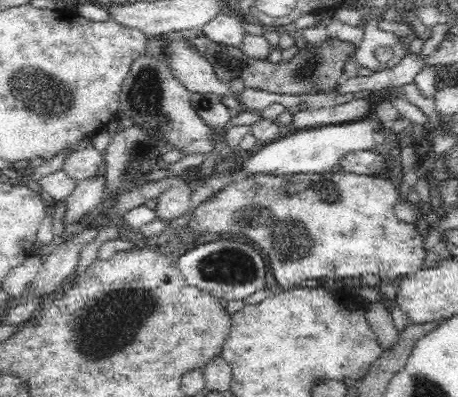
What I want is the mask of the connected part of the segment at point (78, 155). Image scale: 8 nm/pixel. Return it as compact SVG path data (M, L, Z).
M88 145L72 151L65 159L62 169L75 181L84 181L98 175L103 166L103 153Z

